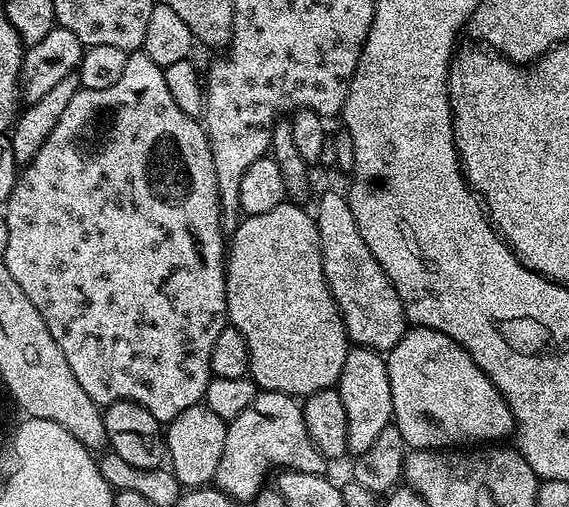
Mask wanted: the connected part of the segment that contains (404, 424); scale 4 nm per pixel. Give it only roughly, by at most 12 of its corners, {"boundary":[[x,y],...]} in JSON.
{"boundary":[[412,326],[387,353],[409,449],[513,435],[463,346]]}

